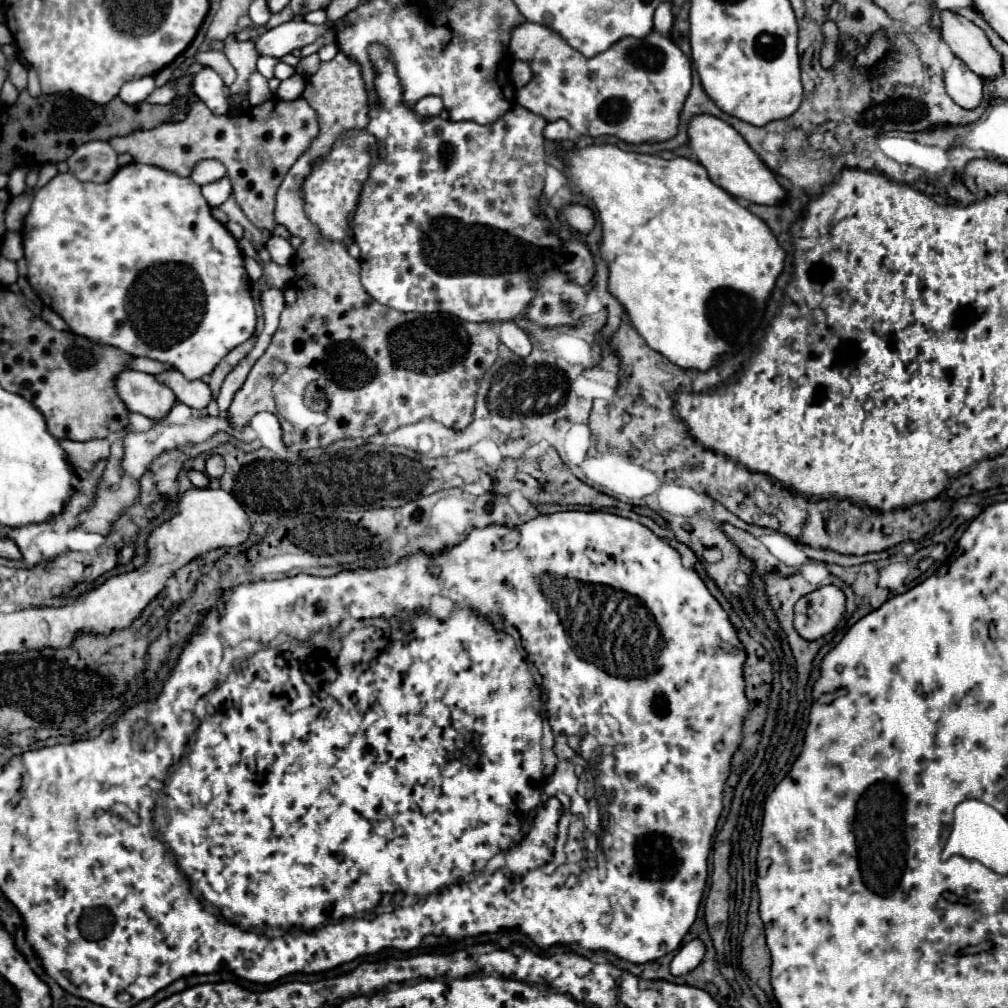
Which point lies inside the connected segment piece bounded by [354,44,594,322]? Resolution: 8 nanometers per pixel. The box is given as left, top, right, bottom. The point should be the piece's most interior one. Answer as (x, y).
(448, 222)

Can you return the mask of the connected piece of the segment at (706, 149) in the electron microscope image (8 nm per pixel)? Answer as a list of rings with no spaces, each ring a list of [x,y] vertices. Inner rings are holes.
[[[698,114],[690,120],[688,130],[690,150],[696,154],[698,162],[708,170],[710,180],[724,188],[728,194],[736,198],[744,198],[754,204],[766,204],[774,206],[786,198],[786,190],[776,180],[774,172],[748,148],[746,140],[724,120],[712,116],[712,114]]]

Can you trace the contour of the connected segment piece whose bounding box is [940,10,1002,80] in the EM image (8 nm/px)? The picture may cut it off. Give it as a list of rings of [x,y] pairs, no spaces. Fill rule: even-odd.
[[[942,10],[940,36],[950,50],[980,78],[988,80],[1002,72],[1002,56],[992,48],[984,32],[964,16]]]

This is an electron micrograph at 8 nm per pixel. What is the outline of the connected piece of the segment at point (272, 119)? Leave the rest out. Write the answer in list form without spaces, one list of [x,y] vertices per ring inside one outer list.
[[[270,98],[264,104],[250,106],[242,112],[238,112],[238,114],[222,114],[222,116],[212,114],[202,100],[196,100],[190,106],[190,112],[188,112],[186,120],[182,120],[182,122],[164,122],[164,124],[152,128],[152,130],[136,130],[136,132],[130,132],[128,136],[114,136],[114,138],[108,140],[108,144],[118,154],[128,152],[134,158],[134,162],[158,166],[158,168],[174,172],[178,176],[190,176],[192,168],[200,160],[206,160],[206,158],[220,160],[228,170],[228,178],[230,178],[230,184],[232,184],[232,194],[234,194],[238,206],[242,208],[242,212],[246,214],[246,218],[256,228],[276,228],[276,222],[274,222],[276,190],[278,190],[280,182],[284,180],[286,172],[292,168],[292,164],[308,150],[310,142],[318,136],[318,132],[320,132],[320,128],[318,128],[316,112],[304,98],[296,98],[292,102],[286,102],[286,100],[280,100],[280,98]]]

